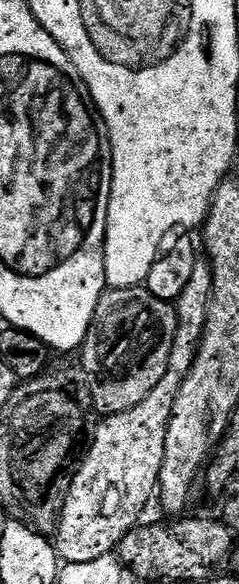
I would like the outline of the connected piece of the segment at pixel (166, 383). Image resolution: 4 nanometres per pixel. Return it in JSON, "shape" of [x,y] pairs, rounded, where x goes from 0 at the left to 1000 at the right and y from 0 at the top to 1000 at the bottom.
{"shape":[[[854,445],[824,447],[795,479],[728,515],[736,574],[711,579],[703,628],[686,632],[678,651],[644,658],[628,678],[611,678],[594,692],[506,709],[448,711],[423,721],[435,724],[402,738],[381,738],[360,776],[285,827],[268,865],[251,868],[226,933],[234,954],[255,964],[343,966],[469,949],[519,923],[519,914],[548,911],[590,892],[586,878],[603,865],[632,853],[640,858],[669,824],[695,740],[728,685],[762,651],[820,615],[883,505],[883,454]]]}

